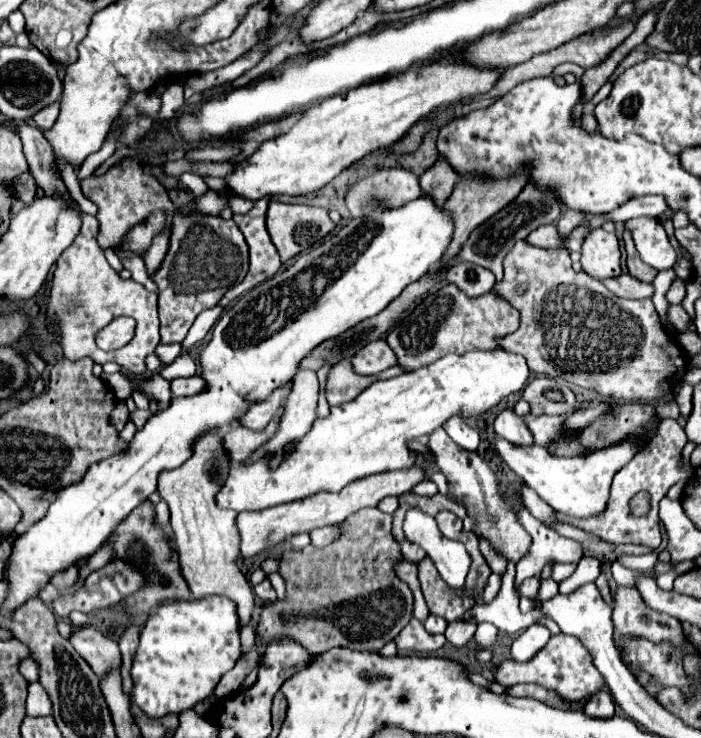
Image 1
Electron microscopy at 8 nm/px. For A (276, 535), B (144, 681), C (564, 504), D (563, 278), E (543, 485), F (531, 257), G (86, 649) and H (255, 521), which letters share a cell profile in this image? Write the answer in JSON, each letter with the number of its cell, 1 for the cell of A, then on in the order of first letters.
{"A":1,"B":2,"C":3,"D":4,"E":3,"F":4,"G":5,"H":1}

